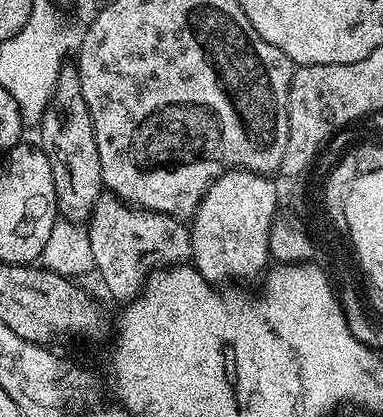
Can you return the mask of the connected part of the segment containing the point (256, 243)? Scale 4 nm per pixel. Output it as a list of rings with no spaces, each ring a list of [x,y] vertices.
[[[230,169],[215,179],[191,218],[189,238],[193,248],[193,268],[214,283],[245,283],[241,281],[248,277],[260,278],[271,261],[269,232],[273,218],[279,212],[277,199],[279,200],[278,182],[273,182],[264,173]]]

